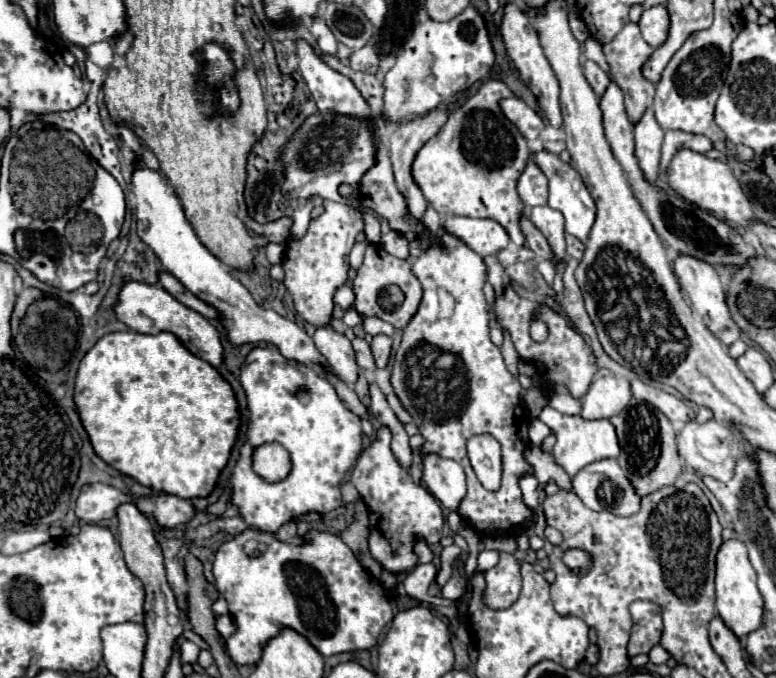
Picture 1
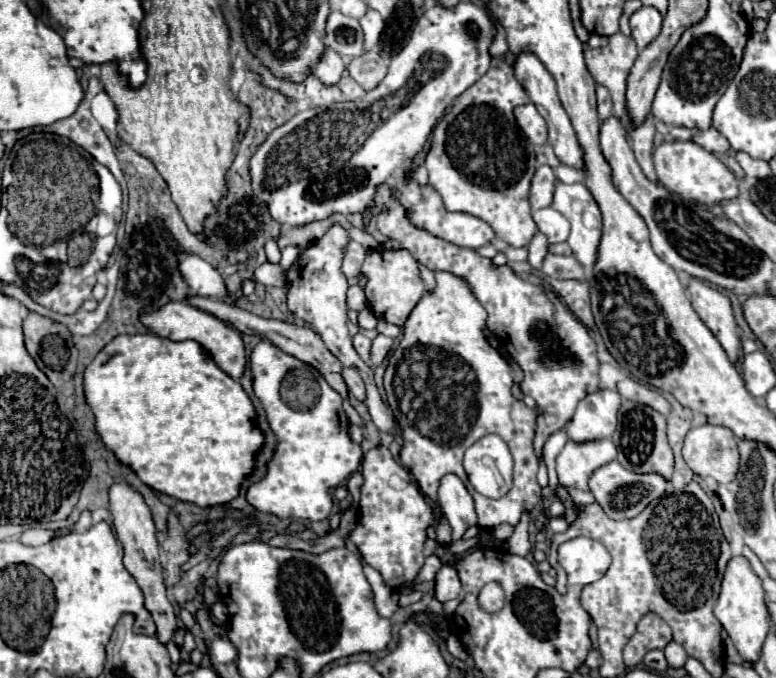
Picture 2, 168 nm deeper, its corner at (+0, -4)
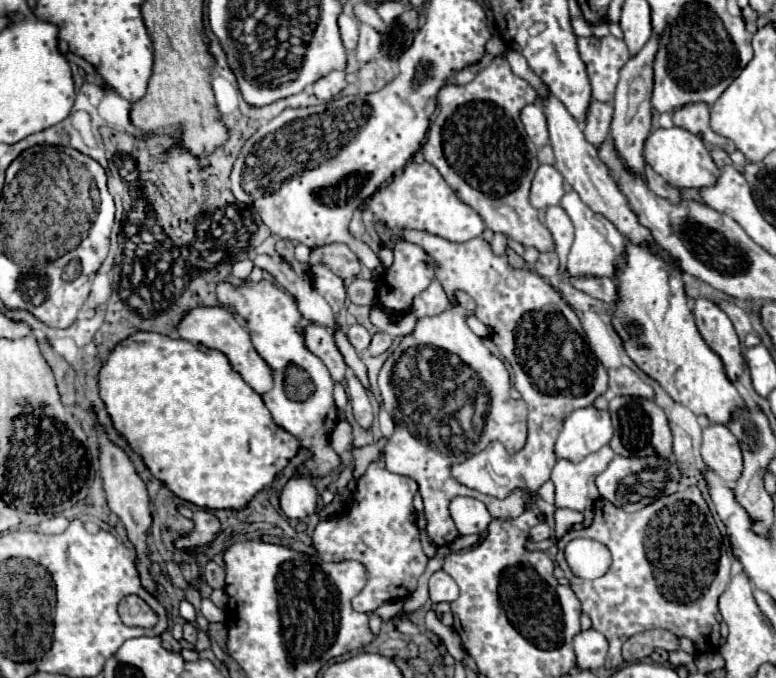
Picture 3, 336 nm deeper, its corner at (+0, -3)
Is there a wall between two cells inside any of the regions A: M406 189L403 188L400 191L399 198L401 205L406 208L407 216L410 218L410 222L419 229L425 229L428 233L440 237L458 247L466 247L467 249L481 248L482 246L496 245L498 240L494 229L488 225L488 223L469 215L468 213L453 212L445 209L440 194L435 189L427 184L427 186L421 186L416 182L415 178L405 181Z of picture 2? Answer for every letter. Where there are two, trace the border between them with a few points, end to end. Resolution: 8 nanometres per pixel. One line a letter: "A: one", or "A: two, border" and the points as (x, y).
A: one

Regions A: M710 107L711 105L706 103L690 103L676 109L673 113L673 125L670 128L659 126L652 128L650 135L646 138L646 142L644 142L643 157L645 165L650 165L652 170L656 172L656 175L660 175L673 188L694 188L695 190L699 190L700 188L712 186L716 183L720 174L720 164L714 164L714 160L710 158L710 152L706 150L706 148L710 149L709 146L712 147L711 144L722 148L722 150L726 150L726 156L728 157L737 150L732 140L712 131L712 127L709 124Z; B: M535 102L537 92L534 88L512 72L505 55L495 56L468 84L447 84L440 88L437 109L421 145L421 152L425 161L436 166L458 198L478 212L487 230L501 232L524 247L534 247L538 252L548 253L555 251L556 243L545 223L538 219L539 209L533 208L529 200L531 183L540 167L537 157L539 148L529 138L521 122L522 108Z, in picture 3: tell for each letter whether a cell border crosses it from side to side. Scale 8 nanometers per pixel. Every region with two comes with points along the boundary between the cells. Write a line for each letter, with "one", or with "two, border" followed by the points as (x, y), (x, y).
A: two, border (673, 125), (691, 131), (708, 146)
B: one

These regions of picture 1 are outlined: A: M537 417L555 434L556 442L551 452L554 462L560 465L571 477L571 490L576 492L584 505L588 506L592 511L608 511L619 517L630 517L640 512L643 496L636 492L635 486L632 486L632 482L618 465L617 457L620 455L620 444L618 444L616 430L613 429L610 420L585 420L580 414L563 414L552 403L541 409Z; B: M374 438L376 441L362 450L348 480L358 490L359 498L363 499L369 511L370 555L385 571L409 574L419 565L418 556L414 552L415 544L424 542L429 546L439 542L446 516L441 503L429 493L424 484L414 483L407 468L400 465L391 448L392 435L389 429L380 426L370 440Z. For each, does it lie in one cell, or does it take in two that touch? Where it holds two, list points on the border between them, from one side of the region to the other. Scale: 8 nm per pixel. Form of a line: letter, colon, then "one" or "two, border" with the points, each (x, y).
A: two, border (616, 458), (609, 457), (594, 460), (586, 464), (571, 477)
B: one

